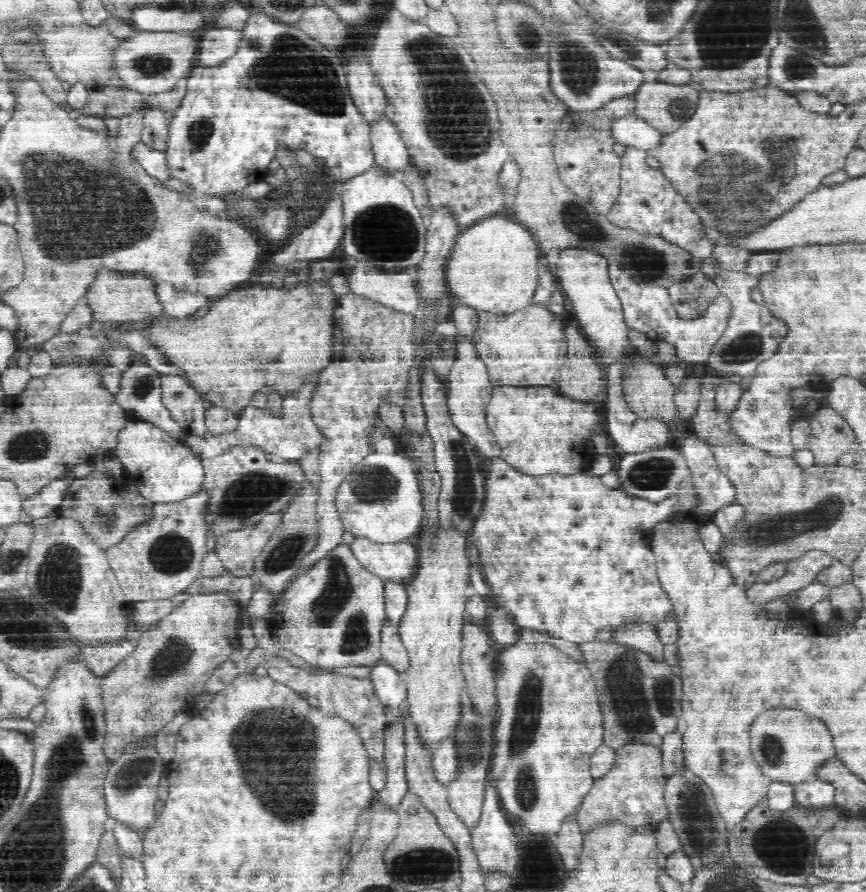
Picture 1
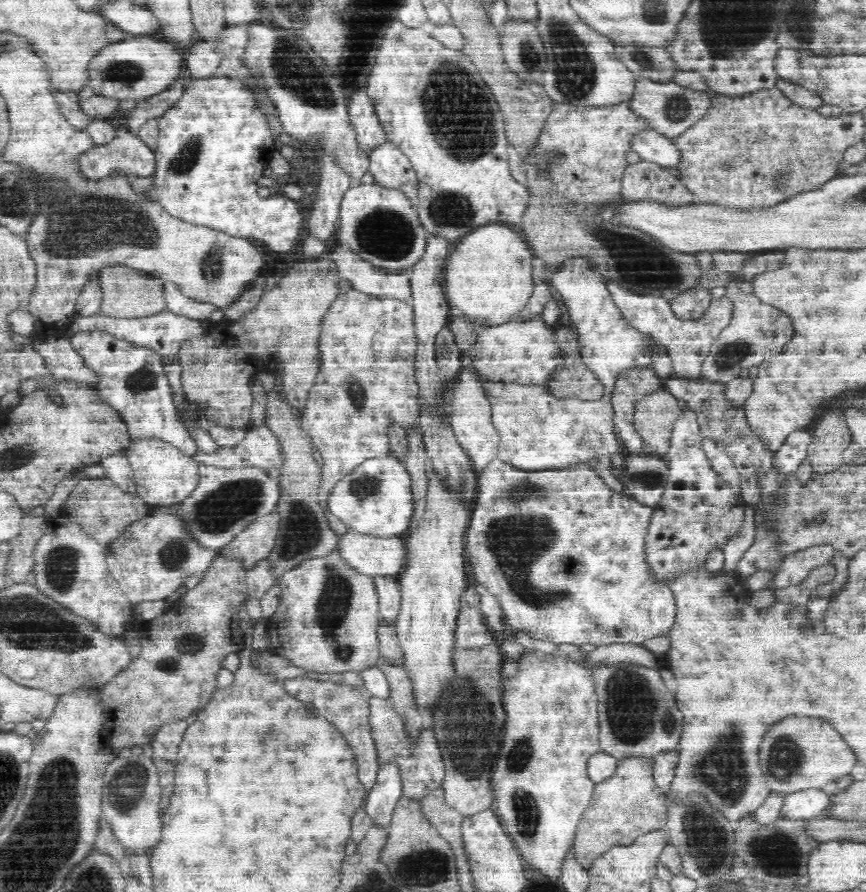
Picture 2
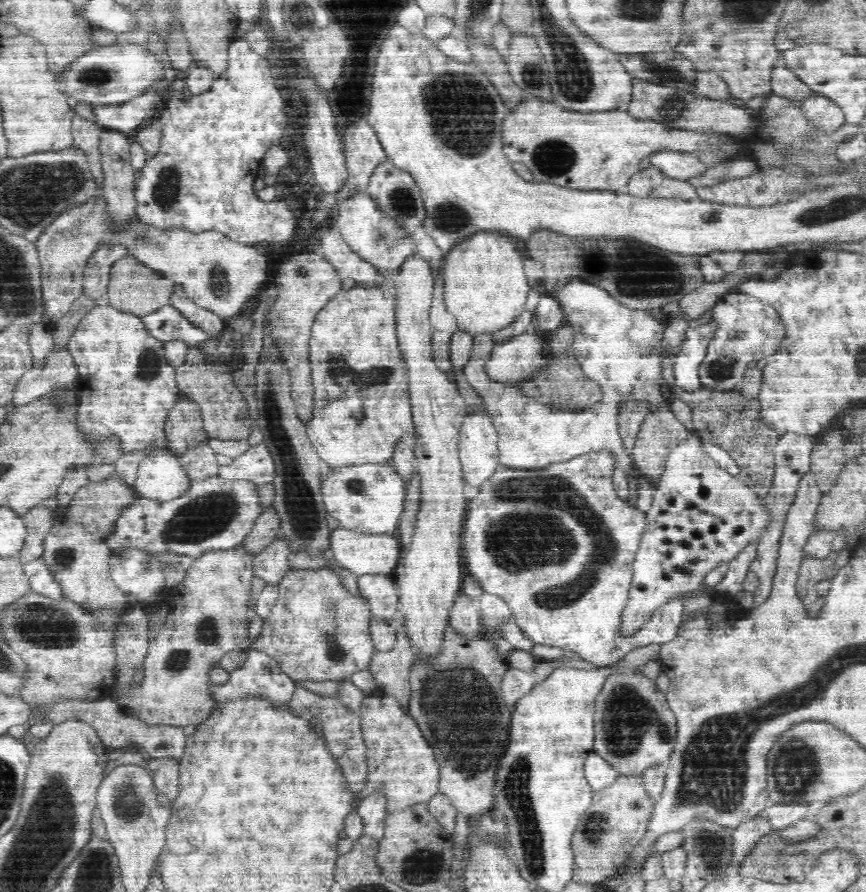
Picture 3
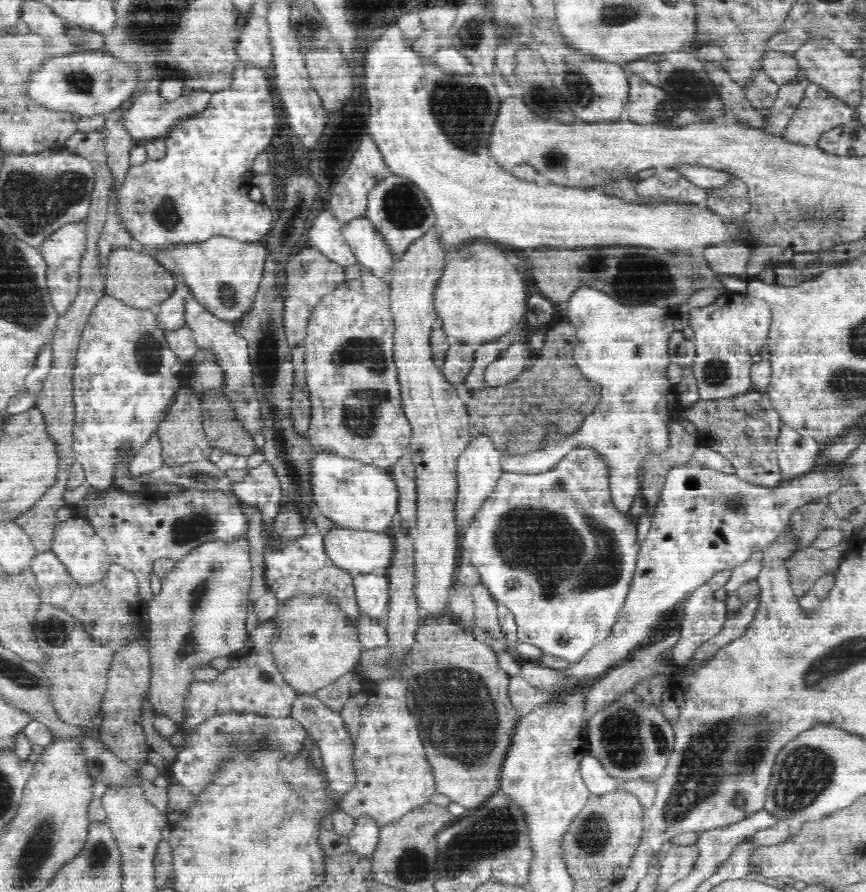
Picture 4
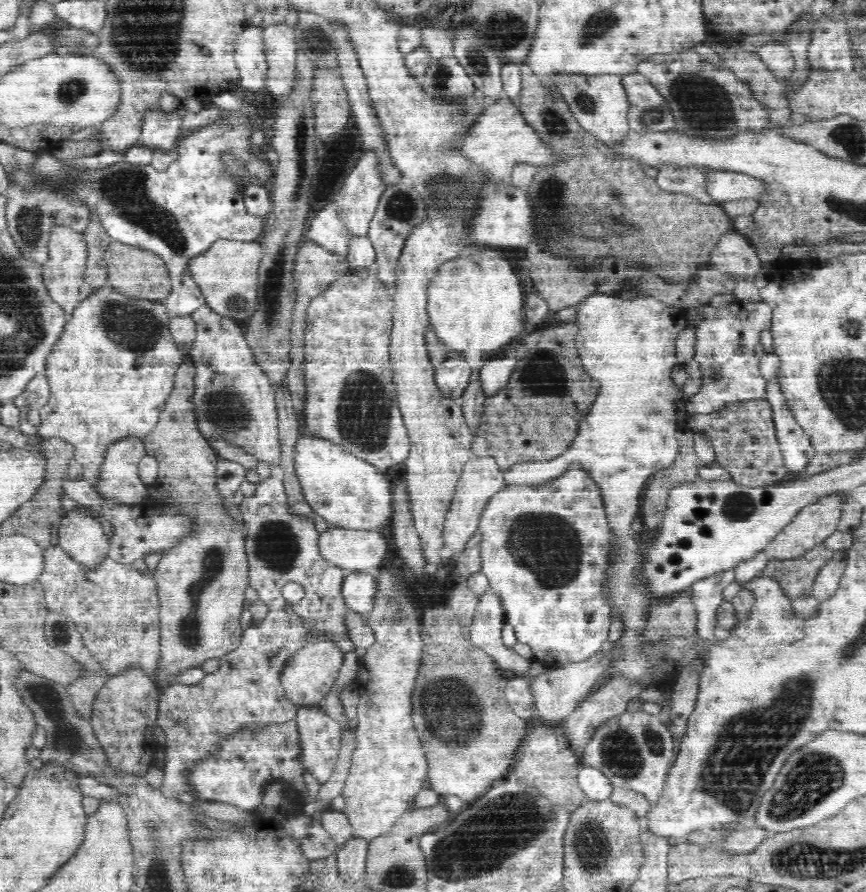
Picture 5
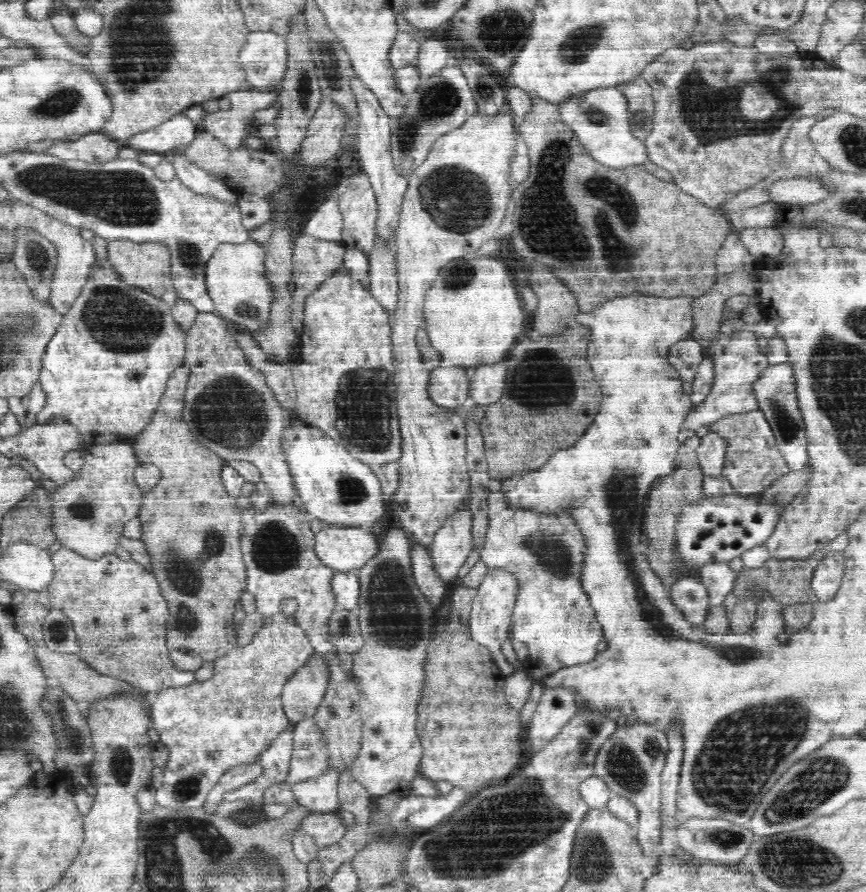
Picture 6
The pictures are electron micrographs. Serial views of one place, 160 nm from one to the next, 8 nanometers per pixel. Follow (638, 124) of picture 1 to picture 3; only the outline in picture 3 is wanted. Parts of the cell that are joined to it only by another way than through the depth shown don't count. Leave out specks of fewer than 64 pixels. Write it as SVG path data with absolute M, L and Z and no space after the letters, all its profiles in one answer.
M660 148L660 150L650 152L647 157L652 165L670 175L670 178L687 180L707 170L691 152L682 150Z

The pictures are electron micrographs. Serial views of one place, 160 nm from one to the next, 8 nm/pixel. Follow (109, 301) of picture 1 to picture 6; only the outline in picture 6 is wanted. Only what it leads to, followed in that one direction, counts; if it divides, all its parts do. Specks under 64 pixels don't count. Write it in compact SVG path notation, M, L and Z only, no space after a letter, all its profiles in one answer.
M108 241L108 268L113 270L124 283L156 298L161 298L173 286L171 281L171 255L164 245L156 243L138 244L132 241Z

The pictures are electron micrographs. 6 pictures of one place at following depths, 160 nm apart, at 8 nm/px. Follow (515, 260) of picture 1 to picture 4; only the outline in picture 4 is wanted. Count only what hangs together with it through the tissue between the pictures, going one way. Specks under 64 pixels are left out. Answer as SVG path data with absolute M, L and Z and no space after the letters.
M472 240L472 244L458 247L454 260L446 263L443 275L435 288L435 312L446 334L457 342L468 342L479 345L506 334L514 324L525 318L530 293L514 263L508 262L506 252L496 244L486 244L486 240Z

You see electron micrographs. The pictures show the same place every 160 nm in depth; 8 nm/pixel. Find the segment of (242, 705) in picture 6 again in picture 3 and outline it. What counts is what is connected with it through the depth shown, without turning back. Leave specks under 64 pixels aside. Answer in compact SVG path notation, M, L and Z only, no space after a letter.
M252 646L246 651L246 662L230 673L228 682L213 686L213 698L222 702L242 694L255 694L277 702L289 702L296 686L293 678L280 668L277 660L264 651Z

